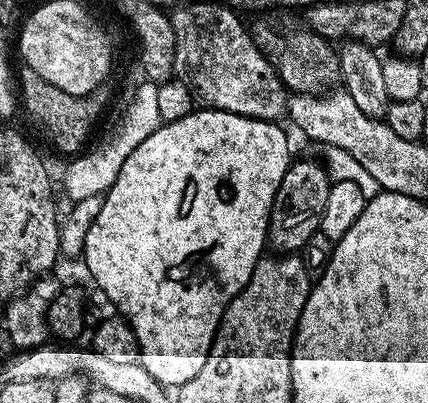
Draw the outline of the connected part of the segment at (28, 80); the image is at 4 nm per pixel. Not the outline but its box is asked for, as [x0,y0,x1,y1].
[18,65,114,156]

